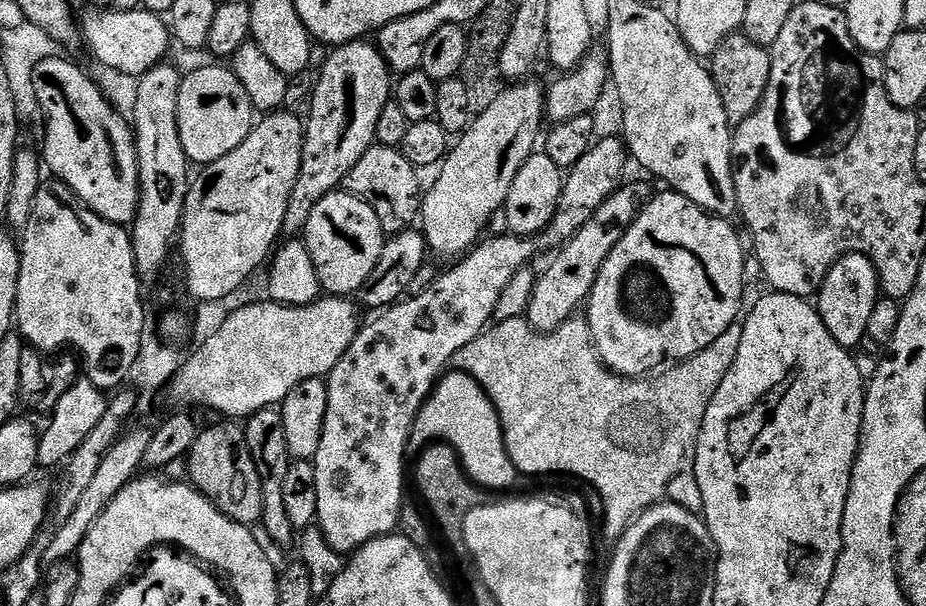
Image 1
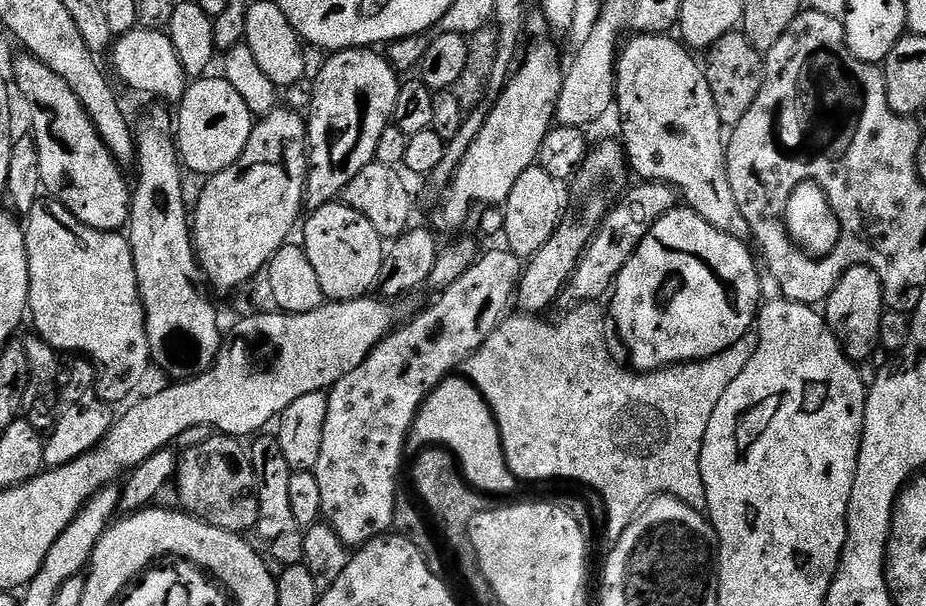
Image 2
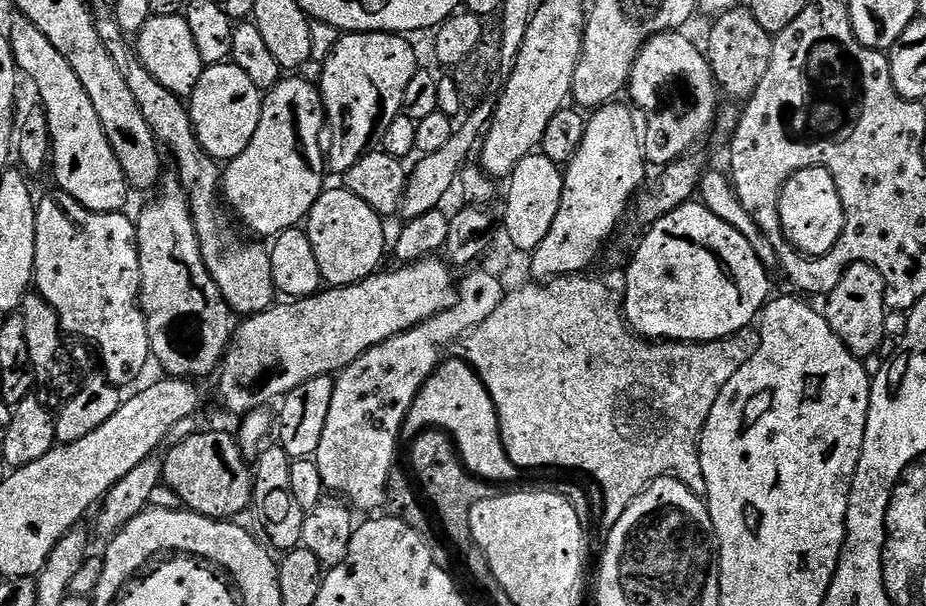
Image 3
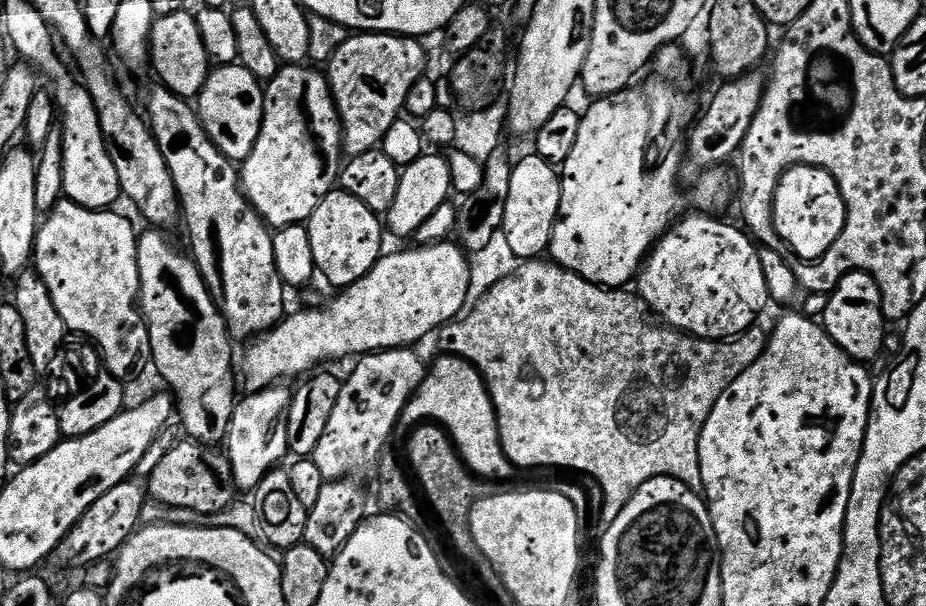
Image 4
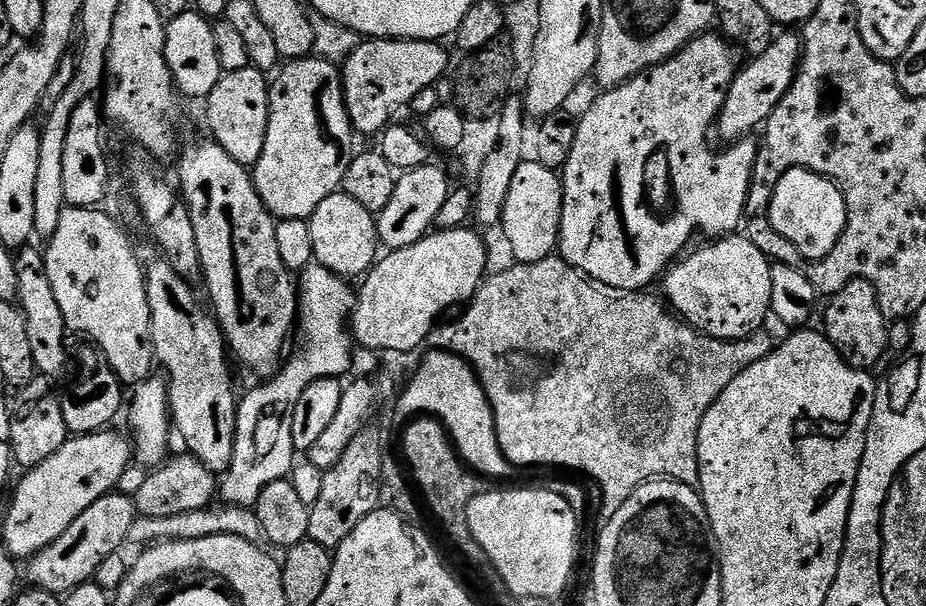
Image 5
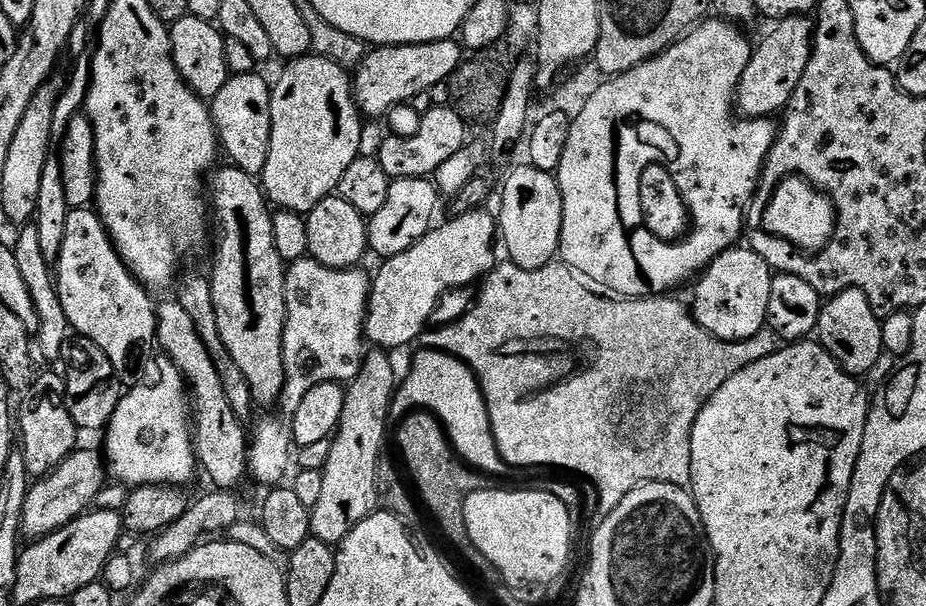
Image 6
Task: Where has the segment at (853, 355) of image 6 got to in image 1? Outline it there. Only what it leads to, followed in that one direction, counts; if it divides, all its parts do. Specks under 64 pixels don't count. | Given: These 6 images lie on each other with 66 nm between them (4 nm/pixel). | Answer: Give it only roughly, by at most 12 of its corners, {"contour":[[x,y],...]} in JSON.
{"contour":[[861,252],[826,274],[818,311],[826,330],[856,350],[882,300]]}

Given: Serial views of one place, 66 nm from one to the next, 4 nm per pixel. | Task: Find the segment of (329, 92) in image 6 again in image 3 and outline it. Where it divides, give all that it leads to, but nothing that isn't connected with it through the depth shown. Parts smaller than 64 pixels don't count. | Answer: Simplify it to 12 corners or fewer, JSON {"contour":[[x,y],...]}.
{"contour":[[313,81],[267,89],[222,172],[239,223],[275,238],[326,190]]}

